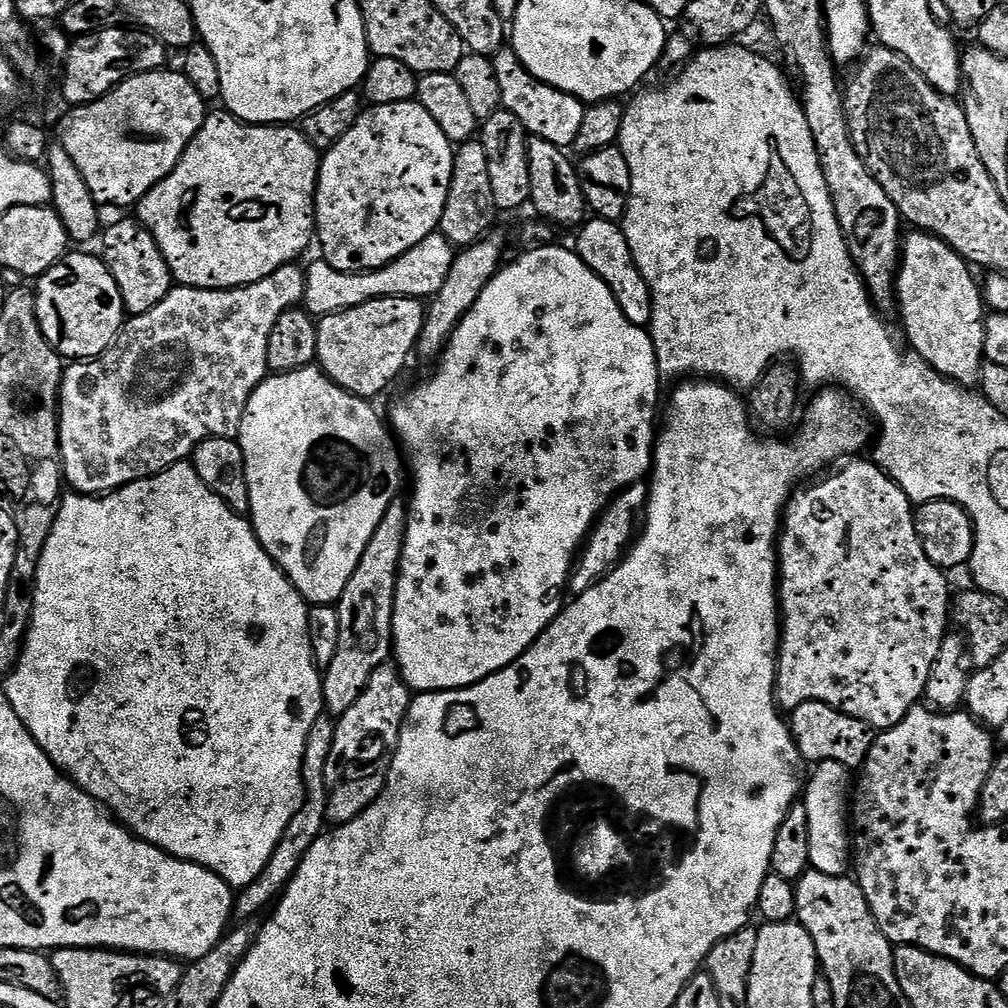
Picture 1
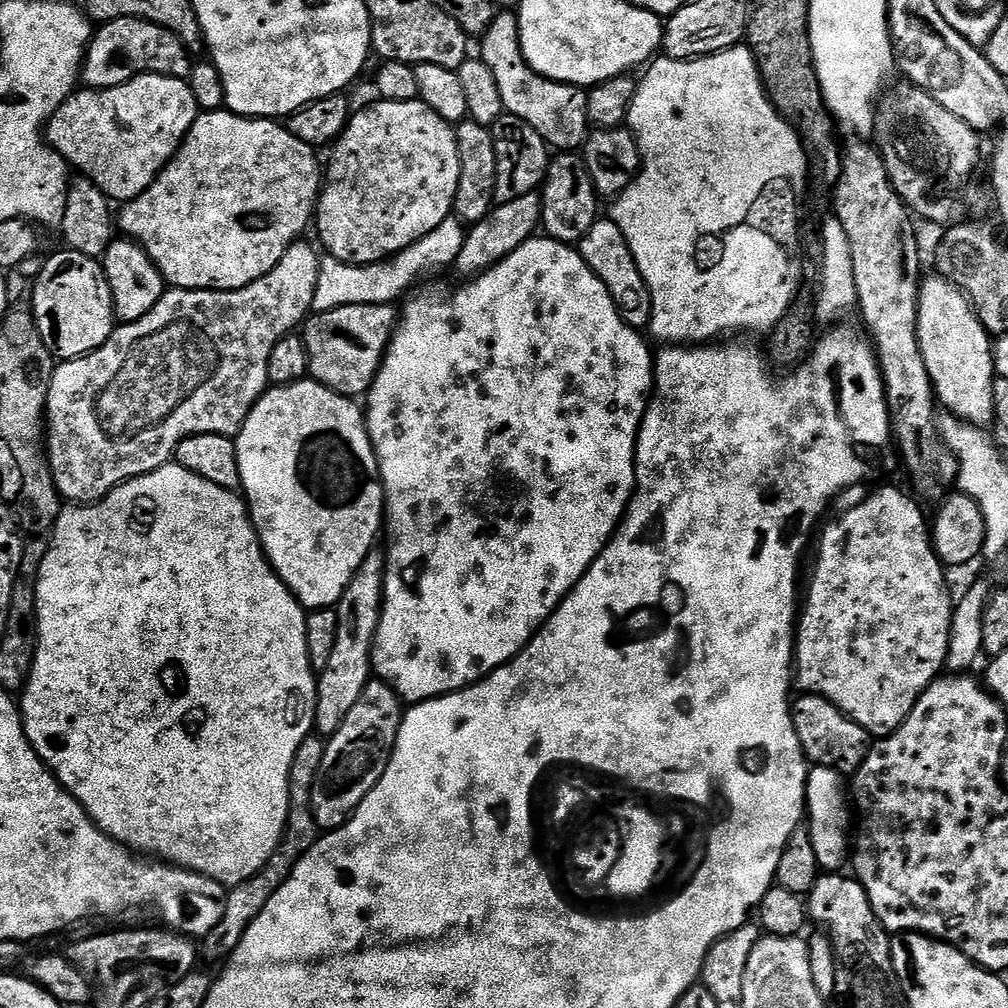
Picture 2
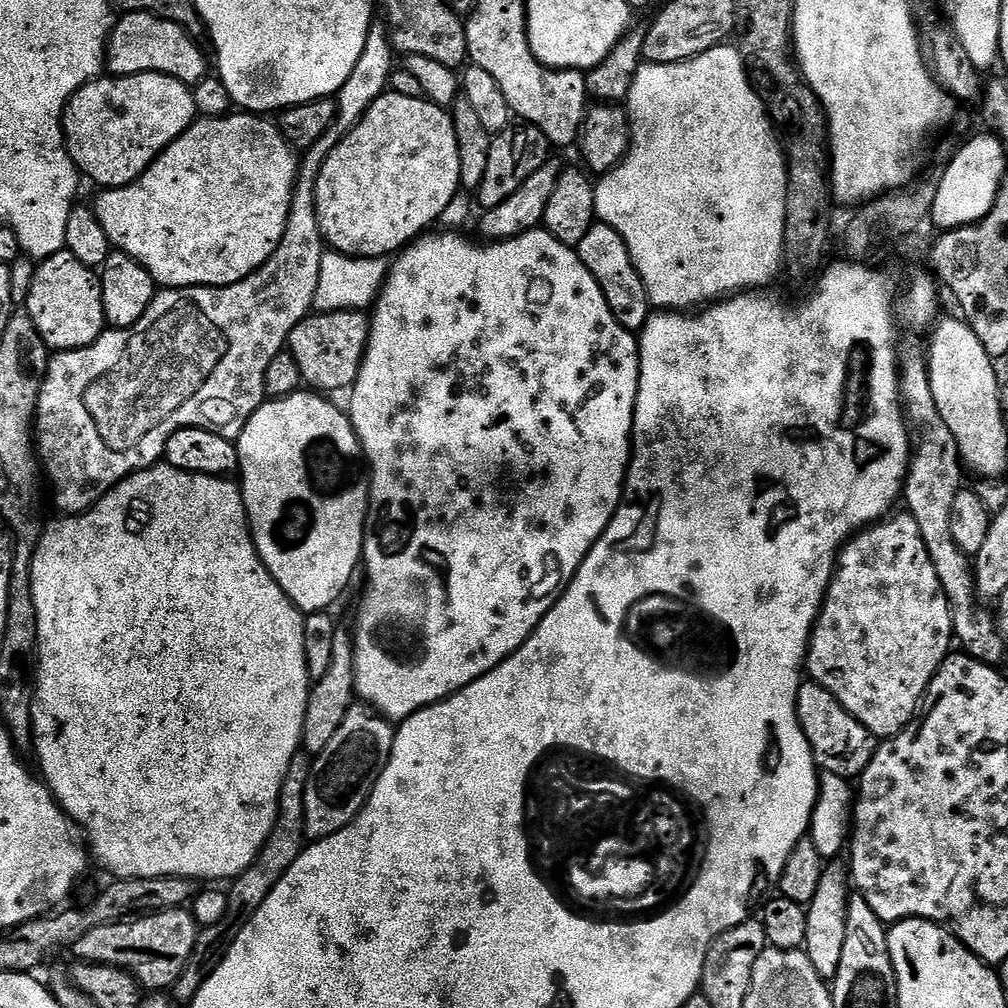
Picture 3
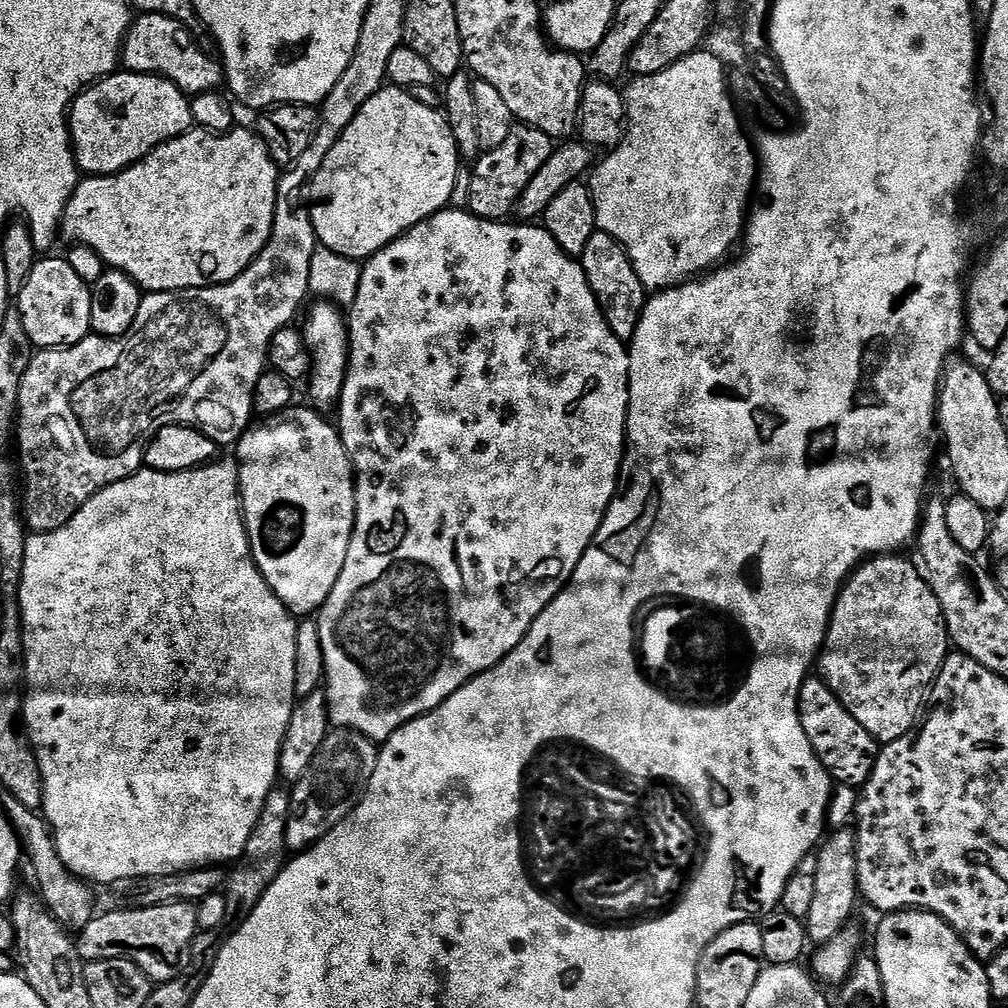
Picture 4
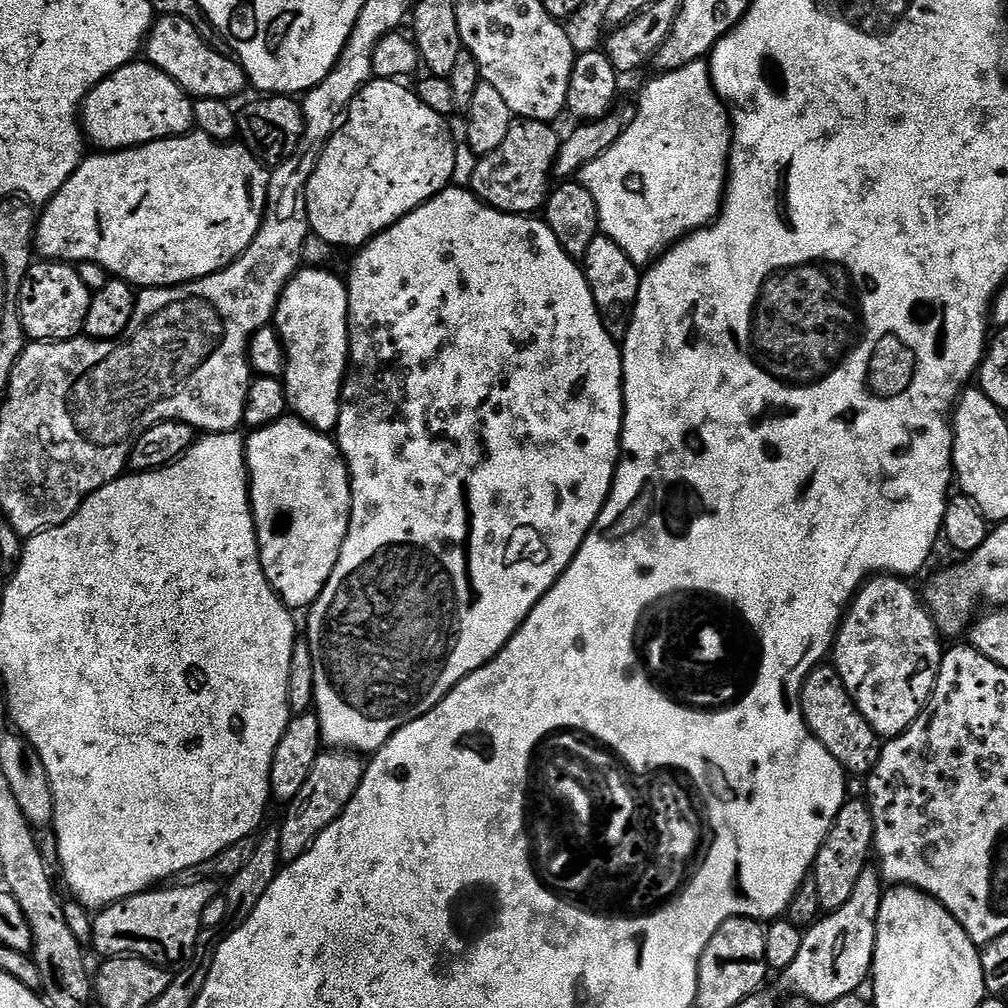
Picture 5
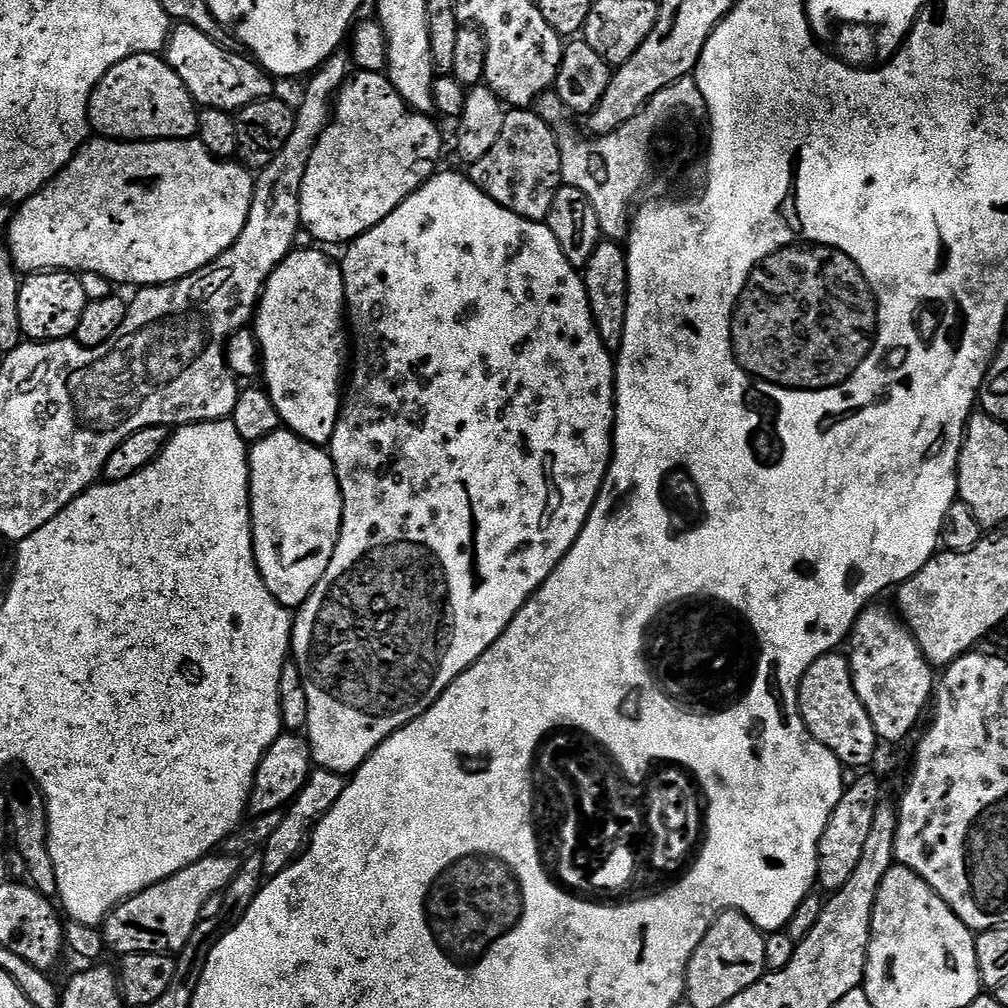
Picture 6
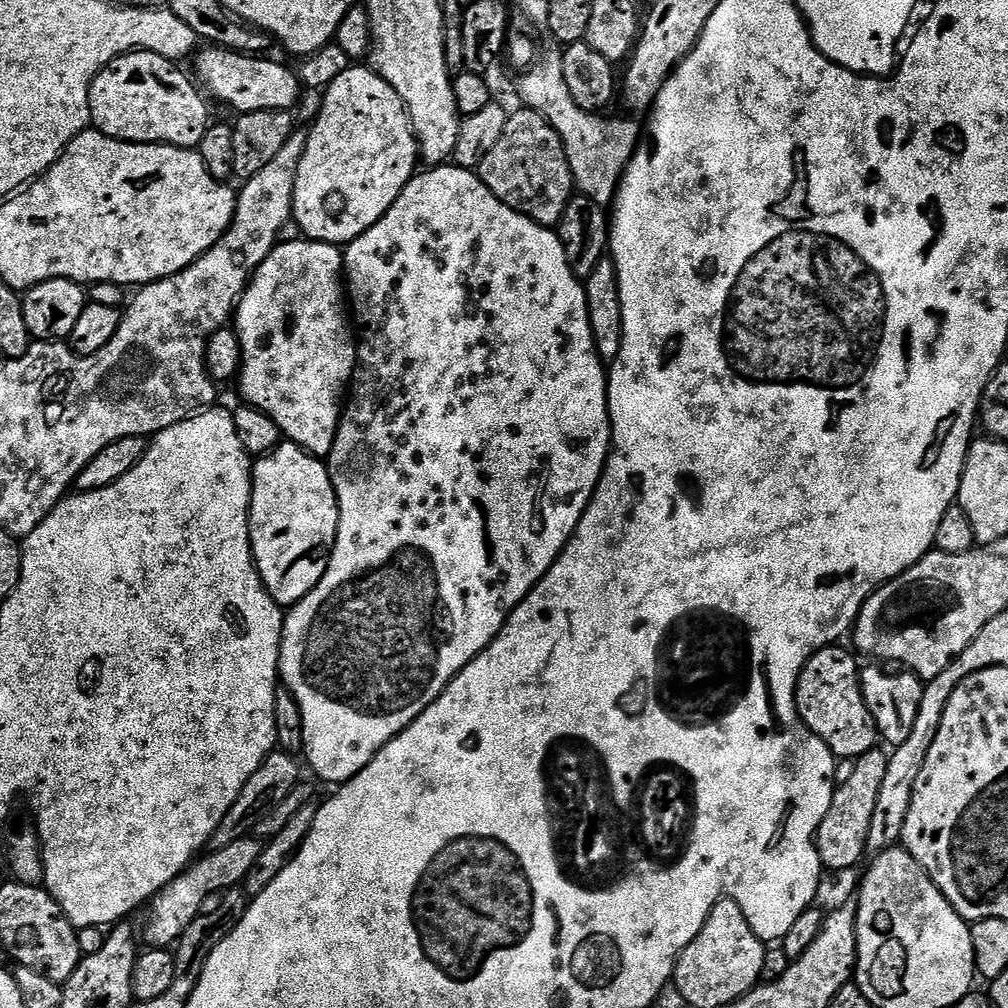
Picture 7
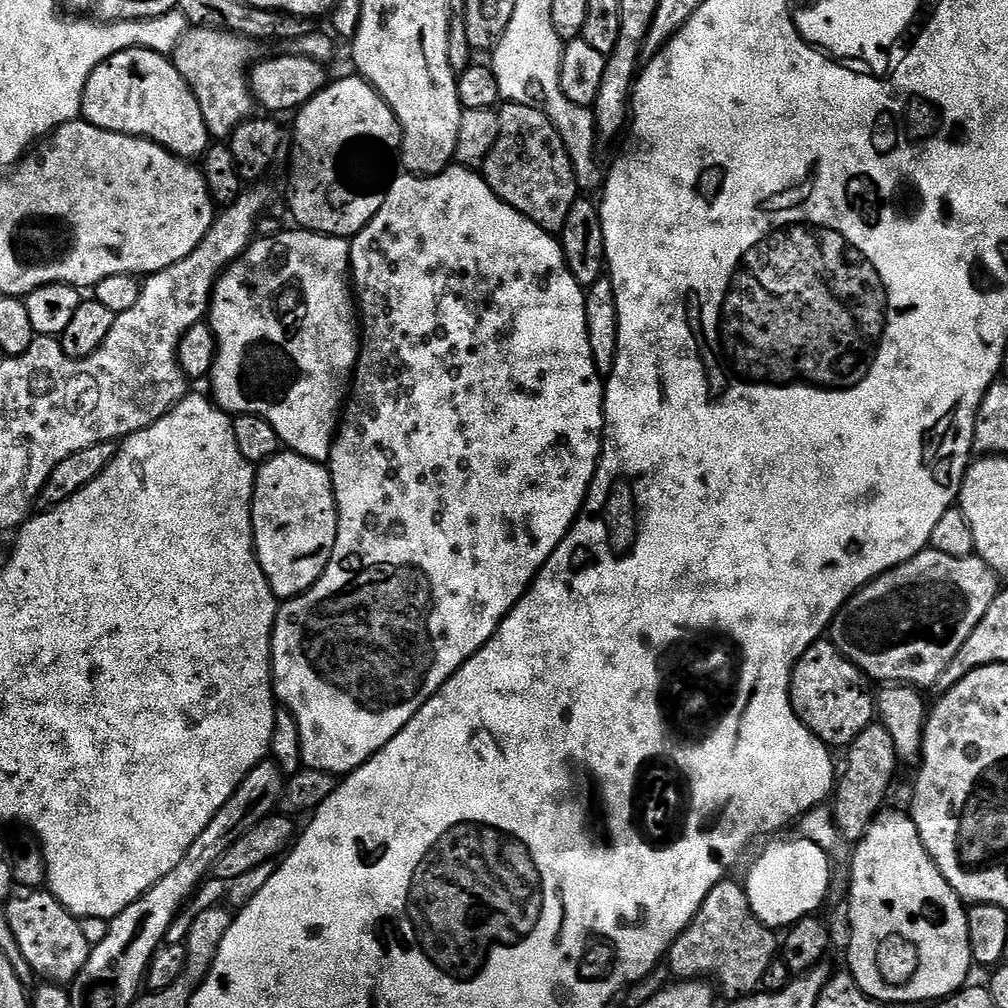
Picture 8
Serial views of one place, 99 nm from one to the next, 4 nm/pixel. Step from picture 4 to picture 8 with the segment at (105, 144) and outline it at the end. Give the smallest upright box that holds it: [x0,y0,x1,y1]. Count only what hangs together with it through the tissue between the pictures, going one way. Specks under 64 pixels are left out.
[82,49,210,162]

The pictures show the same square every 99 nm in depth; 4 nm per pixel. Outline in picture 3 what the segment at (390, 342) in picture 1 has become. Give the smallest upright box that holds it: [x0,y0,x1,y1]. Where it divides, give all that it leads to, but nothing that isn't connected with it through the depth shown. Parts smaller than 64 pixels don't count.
[286,311,369,394]

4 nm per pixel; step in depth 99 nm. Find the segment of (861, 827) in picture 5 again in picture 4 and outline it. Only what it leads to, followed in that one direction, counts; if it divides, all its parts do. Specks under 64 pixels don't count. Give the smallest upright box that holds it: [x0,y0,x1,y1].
[806,826,860,946]

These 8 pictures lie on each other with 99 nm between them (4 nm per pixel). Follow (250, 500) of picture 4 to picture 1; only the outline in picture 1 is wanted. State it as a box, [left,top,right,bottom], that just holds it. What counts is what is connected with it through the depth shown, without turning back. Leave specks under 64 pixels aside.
[240,366,400,605]

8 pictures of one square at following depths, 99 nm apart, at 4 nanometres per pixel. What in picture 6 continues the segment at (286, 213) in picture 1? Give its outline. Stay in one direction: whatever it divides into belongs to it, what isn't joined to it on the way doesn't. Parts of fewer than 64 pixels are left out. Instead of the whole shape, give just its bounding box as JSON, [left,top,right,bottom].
[8,138,256,286]

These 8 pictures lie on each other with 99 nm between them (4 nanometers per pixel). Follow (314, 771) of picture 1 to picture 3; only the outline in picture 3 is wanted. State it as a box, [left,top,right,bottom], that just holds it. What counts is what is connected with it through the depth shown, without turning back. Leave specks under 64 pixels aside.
[174,754,312,1006]

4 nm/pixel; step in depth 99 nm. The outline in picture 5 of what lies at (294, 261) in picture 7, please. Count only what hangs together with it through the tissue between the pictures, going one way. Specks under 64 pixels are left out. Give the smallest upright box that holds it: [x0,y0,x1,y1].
[274,267,350,433]

